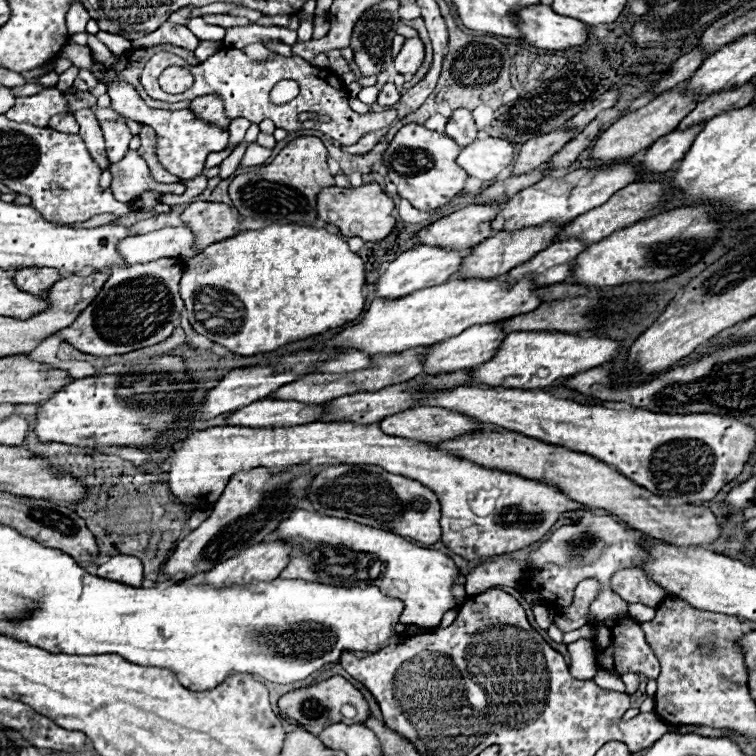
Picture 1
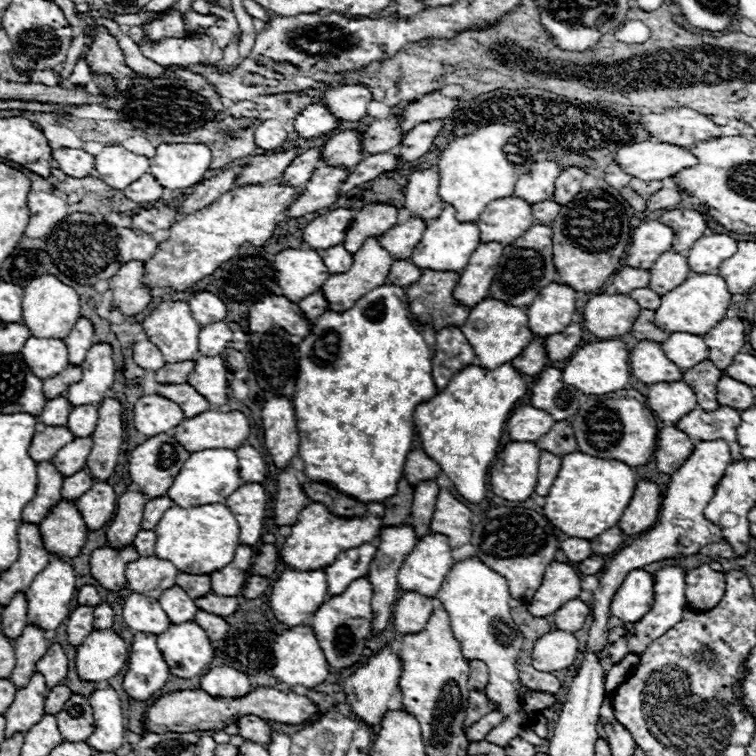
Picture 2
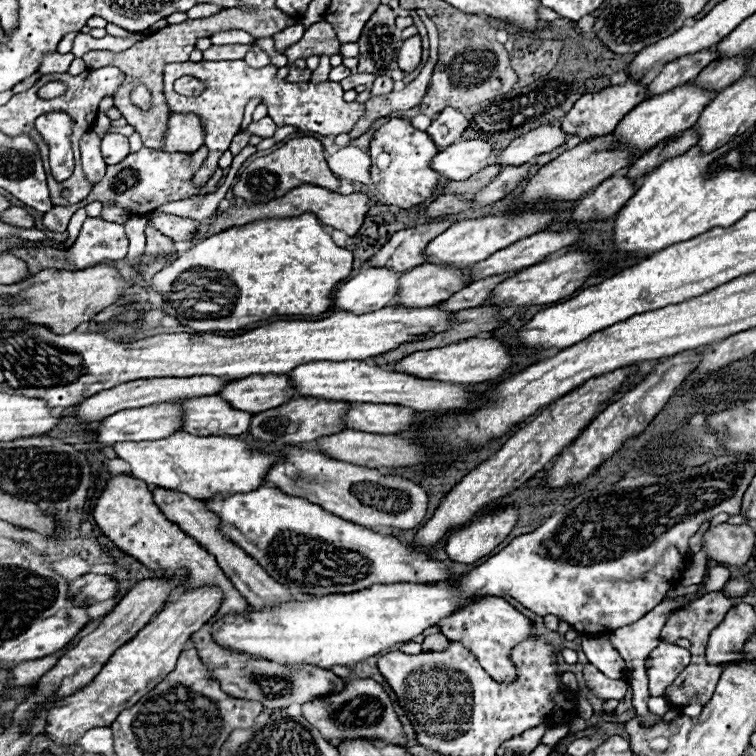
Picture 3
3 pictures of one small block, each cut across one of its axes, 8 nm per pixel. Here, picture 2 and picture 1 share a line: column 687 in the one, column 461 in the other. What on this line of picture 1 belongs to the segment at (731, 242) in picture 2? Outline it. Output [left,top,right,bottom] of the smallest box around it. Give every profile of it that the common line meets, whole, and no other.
[374,246,464,298]

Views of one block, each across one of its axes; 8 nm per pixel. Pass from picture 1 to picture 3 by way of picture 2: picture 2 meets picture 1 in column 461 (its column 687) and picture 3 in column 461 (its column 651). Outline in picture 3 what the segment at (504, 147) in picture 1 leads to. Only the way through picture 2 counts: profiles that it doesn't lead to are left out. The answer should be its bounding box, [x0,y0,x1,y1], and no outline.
[430,140,492,180]

